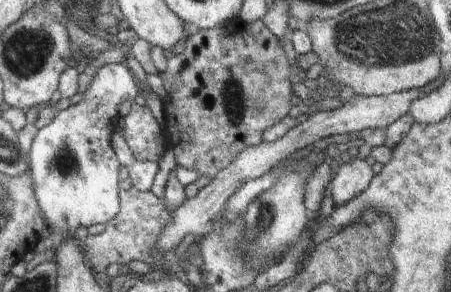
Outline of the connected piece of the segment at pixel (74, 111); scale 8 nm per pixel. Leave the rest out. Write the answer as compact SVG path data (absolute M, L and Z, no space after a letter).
M105 63L101 68L96 69L94 77L91 79L88 87L86 87L85 92L78 95L76 98L78 103L74 103L73 105L60 111L54 110L52 121L49 121L50 123L48 123L46 127L38 129L38 132L34 135L34 139L32 139L32 144L30 145L30 150L27 154L25 154L25 156L27 163L29 164L28 172L32 173L32 178L35 181L36 198L39 199L39 205L40 209L43 210L44 219L48 221L51 237L52 235L56 235L56 238L59 241L61 241L61 239L70 239L70 237L75 236L76 229L88 228L90 225L98 225L100 223L102 225L108 224L110 219L114 219L114 217L116 217L116 213L120 211L118 177L121 167L119 166L116 153L114 152L114 147L112 147L112 135L114 135L118 126L121 124L118 105L120 105L123 101L134 102L134 98L141 93L139 88L138 76L130 72L125 63Z

